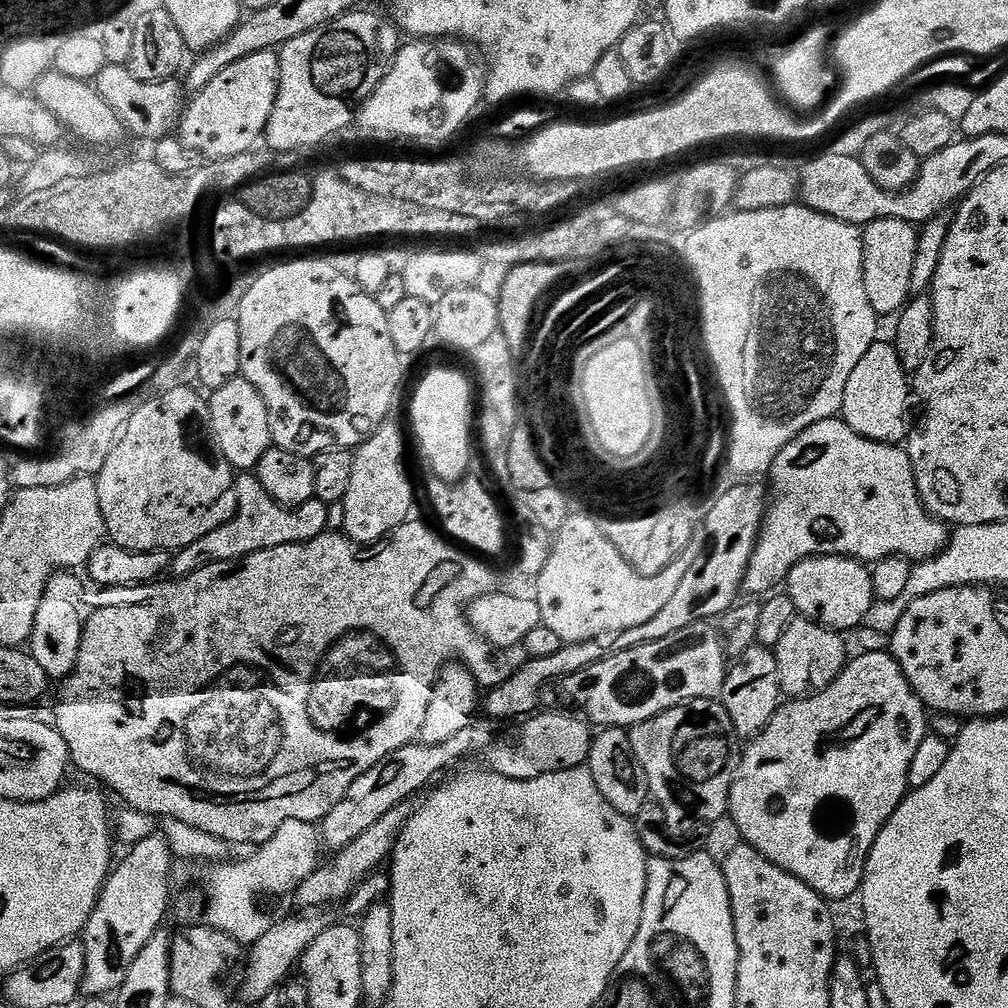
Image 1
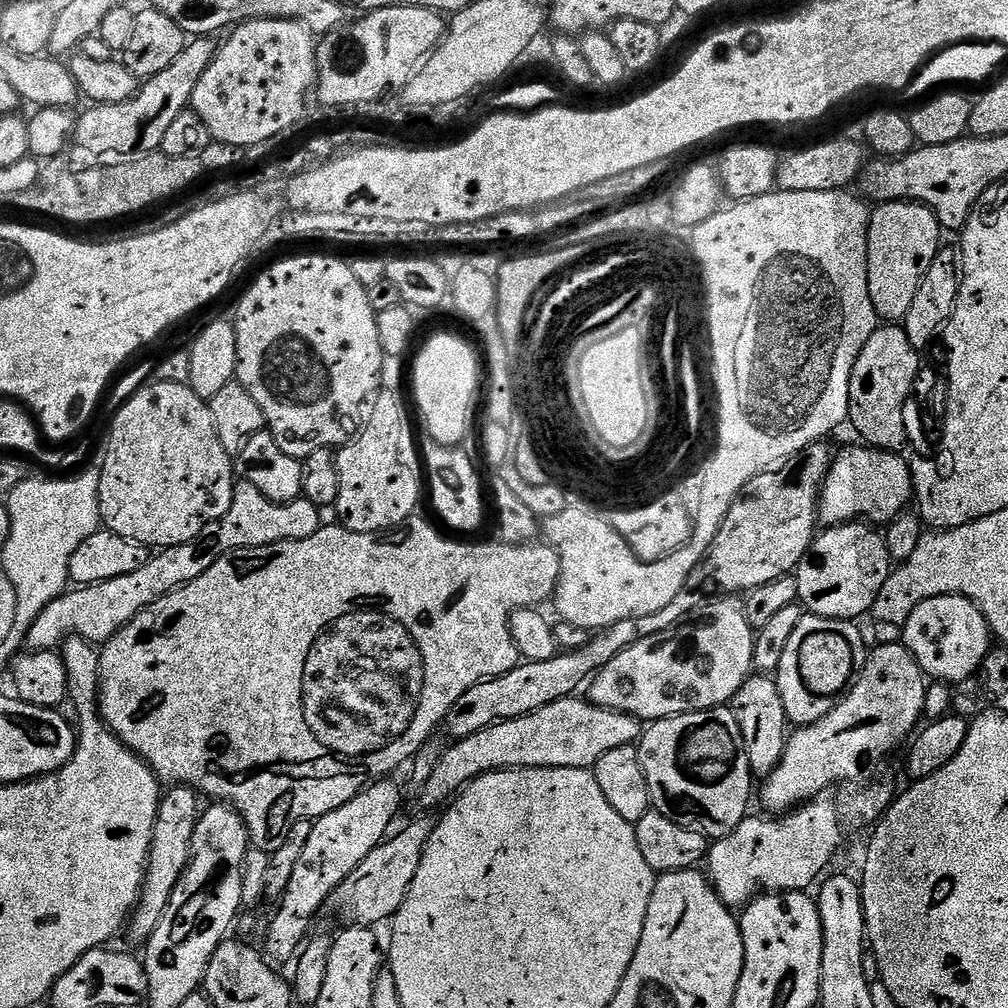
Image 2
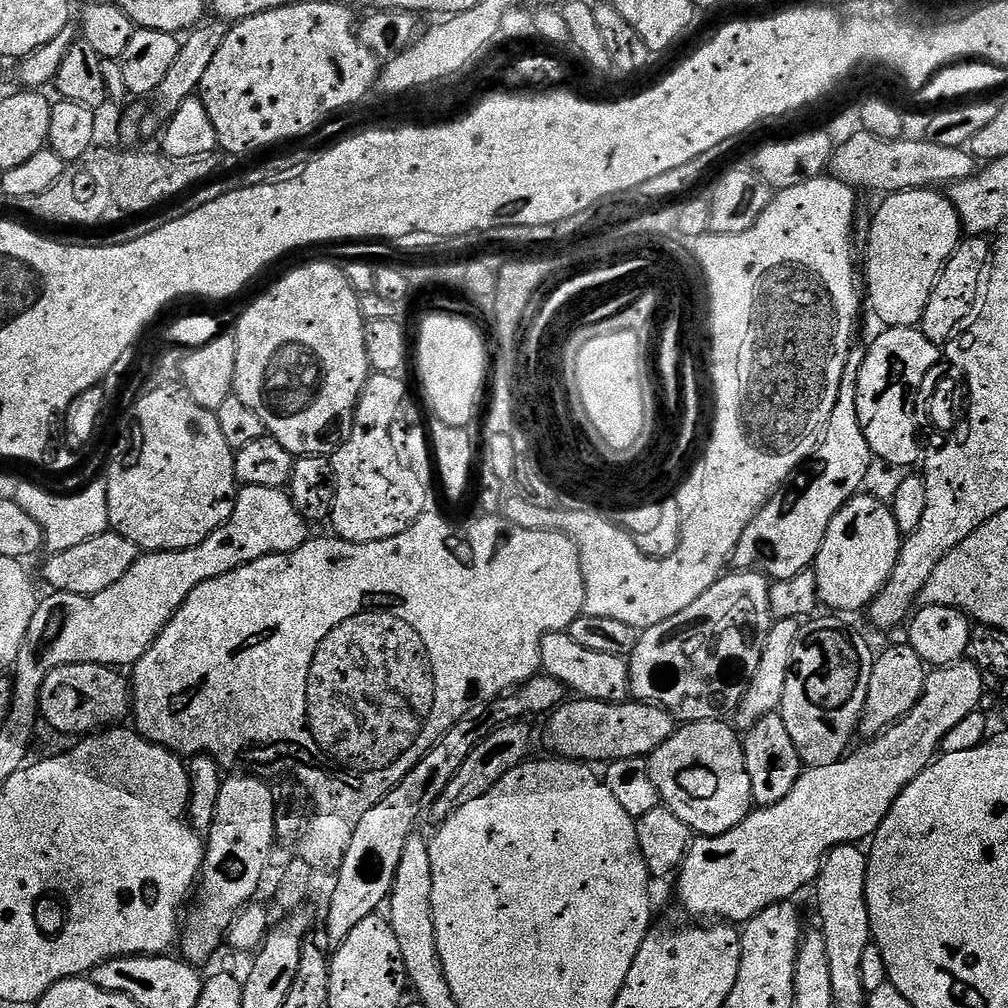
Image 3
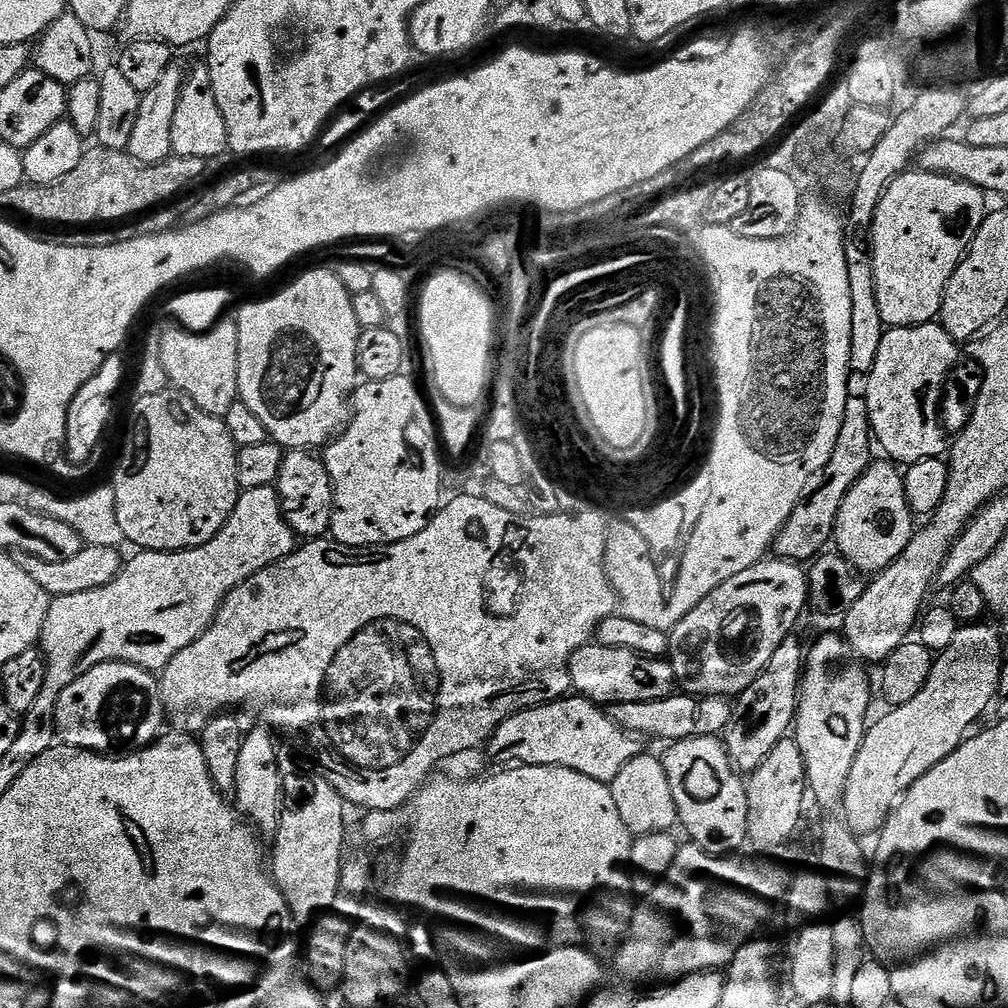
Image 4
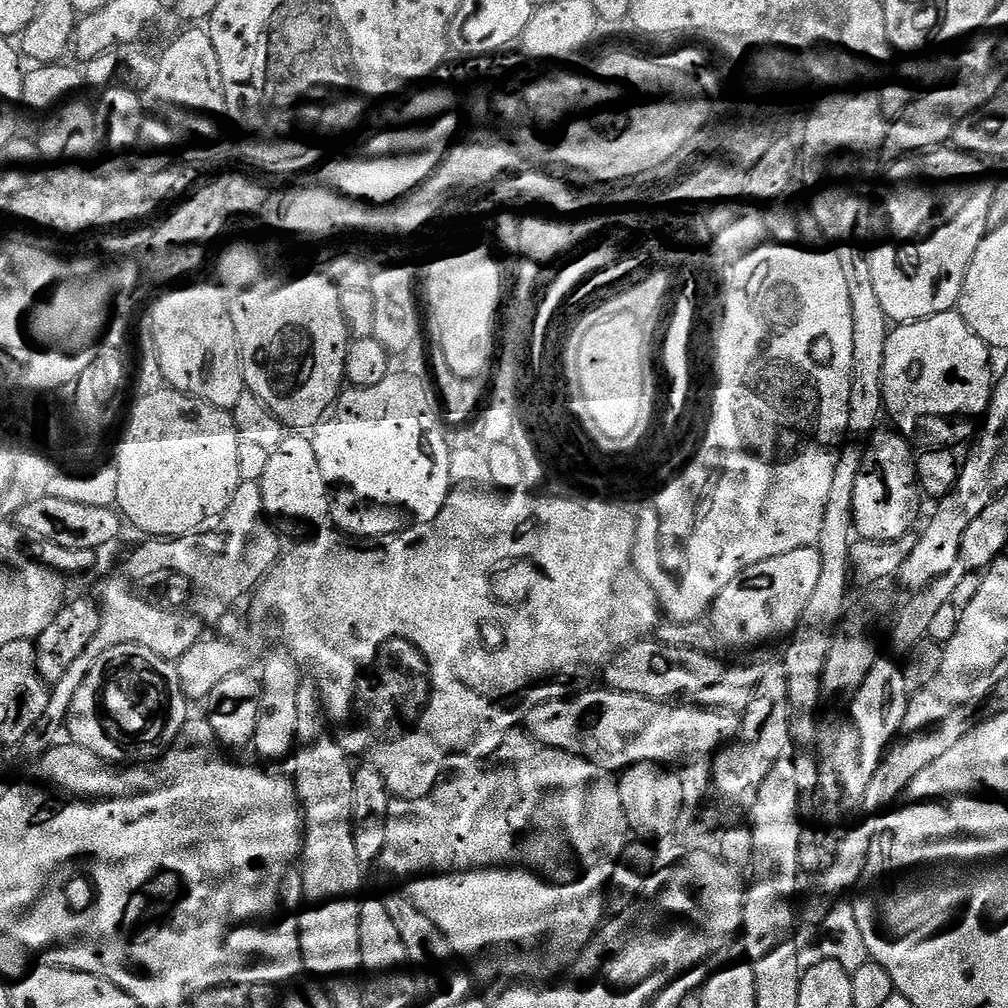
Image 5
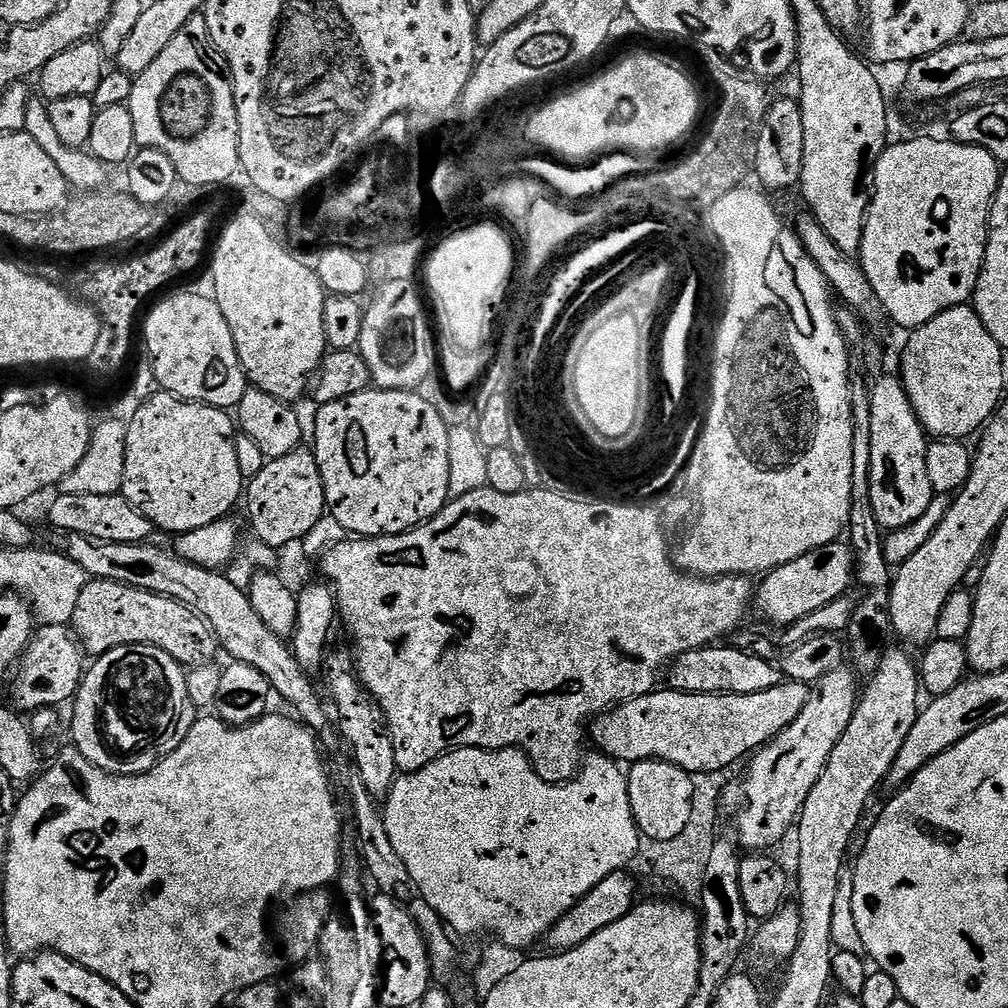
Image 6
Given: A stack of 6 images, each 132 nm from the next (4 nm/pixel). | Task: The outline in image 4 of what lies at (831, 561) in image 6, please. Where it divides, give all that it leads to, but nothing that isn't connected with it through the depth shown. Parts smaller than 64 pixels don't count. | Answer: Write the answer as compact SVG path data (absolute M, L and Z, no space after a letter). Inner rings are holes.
M763 558L749 569L742 570L710 593L704 601L685 614L670 631L670 659L677 681L688 680L687 691L703 696L736 698L747 690L759 675L778 646L793 631L796 619L809 603L808 572L797 561Z

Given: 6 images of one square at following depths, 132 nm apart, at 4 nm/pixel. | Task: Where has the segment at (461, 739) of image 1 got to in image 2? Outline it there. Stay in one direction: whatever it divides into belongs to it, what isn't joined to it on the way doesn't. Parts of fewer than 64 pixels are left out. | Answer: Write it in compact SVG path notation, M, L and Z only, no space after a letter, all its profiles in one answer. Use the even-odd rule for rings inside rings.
M385 778L369 784L354 798L350 798L350 802L346 802L346 806L338 806L338 810L330 810L330 814L315 821L310 838L307 839L306 846L302 849L302 856L294 866L290 884L275 905L276 913L273 914L272 921L268 924L268 941L262 944L263 951L273 961L288 959L291 961L301 951L306 937L313 931L311 928L312 923L316 920L316 915L319 914L320 908L322 912L327 905L330 894L343 880L350 878L352 871L359 866L362 858L366 858L366 854L370 854L370 850L374 850L379 844L384 843L389 835L388 827L391 826L392 819L400 812L400 788L394 781L395 779Z

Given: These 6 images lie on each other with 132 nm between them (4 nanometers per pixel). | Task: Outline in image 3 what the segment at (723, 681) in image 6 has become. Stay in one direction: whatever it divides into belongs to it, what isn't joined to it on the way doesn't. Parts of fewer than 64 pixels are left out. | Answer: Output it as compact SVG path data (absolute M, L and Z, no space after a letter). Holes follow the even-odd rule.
M567 631L548 632L540 643L540 667L561 684L572 688L577 697L586 700L620 702L629 695L628 662L623 655L614 652L590 650L568 635Z

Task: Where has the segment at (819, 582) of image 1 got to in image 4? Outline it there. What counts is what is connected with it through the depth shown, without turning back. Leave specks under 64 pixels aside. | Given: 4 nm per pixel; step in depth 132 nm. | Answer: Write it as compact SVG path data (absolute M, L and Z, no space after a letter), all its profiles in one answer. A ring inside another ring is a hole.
M877 459L868 465L841 502L834 531L835 551L843 555L857 573L879 574L889 568L911 542L912 520L914 513L906 498L901 469L887 459Z

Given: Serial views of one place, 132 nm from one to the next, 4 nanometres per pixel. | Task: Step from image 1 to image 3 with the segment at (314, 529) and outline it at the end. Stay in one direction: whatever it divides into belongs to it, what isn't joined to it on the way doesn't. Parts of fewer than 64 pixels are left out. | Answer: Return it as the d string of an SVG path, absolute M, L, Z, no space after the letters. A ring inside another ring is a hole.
M257 484L243 485L236 493L236 505L230 514L230 518L220 528L216 528L209 536L200 544L195 544L192 548L179 548L176 552L149 552L137 555L136 561L130 570L126 570L126 574L122 578L118 578L118 582L104 589L104 591L92 596L78 596L66 592L52 592L49 597L44 599L37 605L34 618L31 619L30 627L26 630L26 636L22 642L22 649L19 650L19 656L12 667L12 703L20 700L29 700L29 696L39 698L41 686L45 680L45 676L52 669L62 667L64 665L78 664L100 664L102 666L115 667L118 664L128 664L127 666L135 666L140 659L146 654L146 650L160 637L160 631L165 628L168 621L172 619L172 615L186 602L186 598L198 585L207 580L213 580L219 576L224 576L228 572L233 572L236 568L242 567L244 564L249 564L255 560L261 560L264 556L281 556L284 552L293 552L298 550L310 538L308 532L309 525L298 514L298 510L294 506L291 496L287 491L278 488L267 488L266 486L258 486Z

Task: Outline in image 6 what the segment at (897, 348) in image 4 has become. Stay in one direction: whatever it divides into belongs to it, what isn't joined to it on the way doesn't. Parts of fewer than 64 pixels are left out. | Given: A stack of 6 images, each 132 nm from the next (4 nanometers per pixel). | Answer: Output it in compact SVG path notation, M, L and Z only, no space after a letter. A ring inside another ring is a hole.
M968 304L930 318L920 328L911 329L909 336L898 379L925 433L938 440L961 442L967 441L967 436L975 437L1005 399L1005 349L990 338L990 330L982 326L982 318Z

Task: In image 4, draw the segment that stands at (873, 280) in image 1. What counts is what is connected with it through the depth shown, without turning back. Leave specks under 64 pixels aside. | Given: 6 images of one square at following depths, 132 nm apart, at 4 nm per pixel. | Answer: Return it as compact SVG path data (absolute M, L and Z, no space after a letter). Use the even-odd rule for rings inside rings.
M907 170L888 185L871 228L874 282L885 326L913 328L939 317L946 286L984 221L984 200L983 190L970 182L923 170Z

